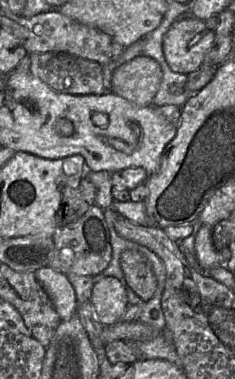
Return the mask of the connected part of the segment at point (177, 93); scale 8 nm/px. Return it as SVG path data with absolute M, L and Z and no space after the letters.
M166 61L159 64L162 78L151 106L175 105L182 108L187 100L193 96L185 88L187 74L173 72Z

